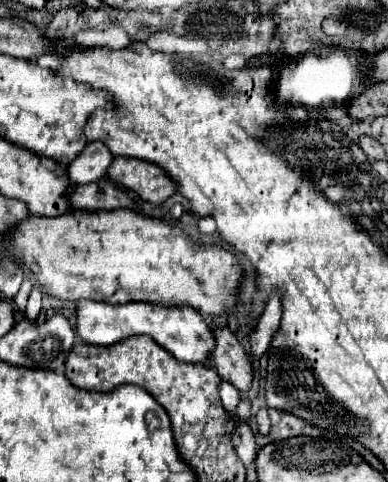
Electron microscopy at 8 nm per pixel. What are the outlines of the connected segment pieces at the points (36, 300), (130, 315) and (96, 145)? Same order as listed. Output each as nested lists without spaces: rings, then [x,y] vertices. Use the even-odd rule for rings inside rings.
[[[33,288],[31,296],[29,296],[29,302],[27,302],[27,310],[25,310],[25,316],[29,320],[35,320],[41,312],[41,290],[39,288]]]
[[[77,300],[77,334],[83,342],[93,346],[111,346],[123,338],[147,334],[167,352],[171,352],[181,362],[205,362],[207,354],[213,350],[215,340],[211,328],[203,322],[201,314],[183,304],[183,306],[161,306],[149,302],[127,302],[123,306],[113,306],[95,300]]]
[[[99,140],[89,142],[83,152],[75,160],[67,164],[67,176],[73,184],[89,184],[97,182],[105,176],[107,166],[113,162],[113,154]]]

